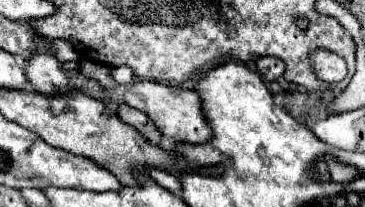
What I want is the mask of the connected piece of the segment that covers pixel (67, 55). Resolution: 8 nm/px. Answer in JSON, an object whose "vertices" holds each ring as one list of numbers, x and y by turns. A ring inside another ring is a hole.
{"vertices":[[57,39,57,41,53,41,53,45,55,45,55,57,61,63,65,63,65,61,79,61,79,53,75,53,71,43]]}

